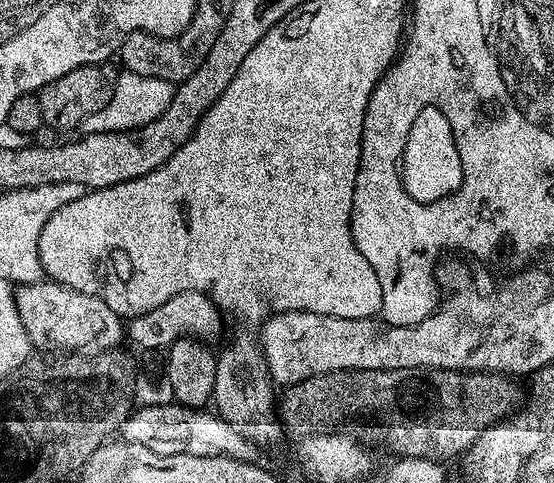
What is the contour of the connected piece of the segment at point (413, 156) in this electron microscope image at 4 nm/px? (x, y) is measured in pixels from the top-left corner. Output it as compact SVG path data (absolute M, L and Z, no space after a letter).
M423 108L423 112L419 112L419 116L413 121L409 135L405 137L405 149L401 151L399 169L401 185L416 202L434 202L457 191L461 151L457 149L447 116L443 116L439 108Z

